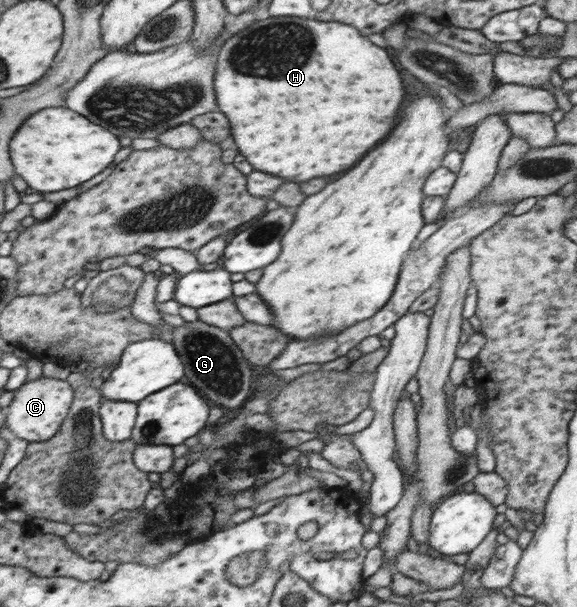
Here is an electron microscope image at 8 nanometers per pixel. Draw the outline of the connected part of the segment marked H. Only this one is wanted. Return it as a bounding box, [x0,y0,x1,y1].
[212,16,403,182]

